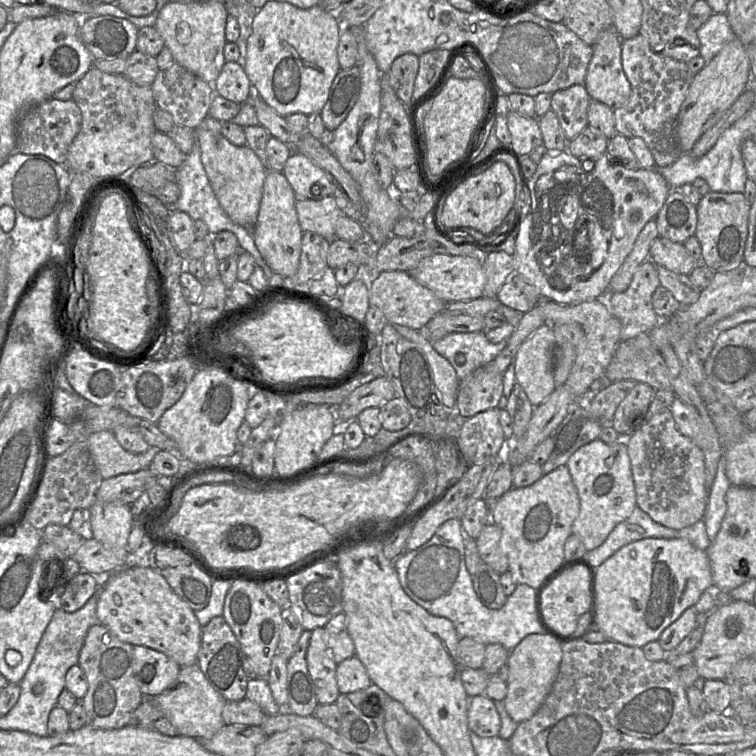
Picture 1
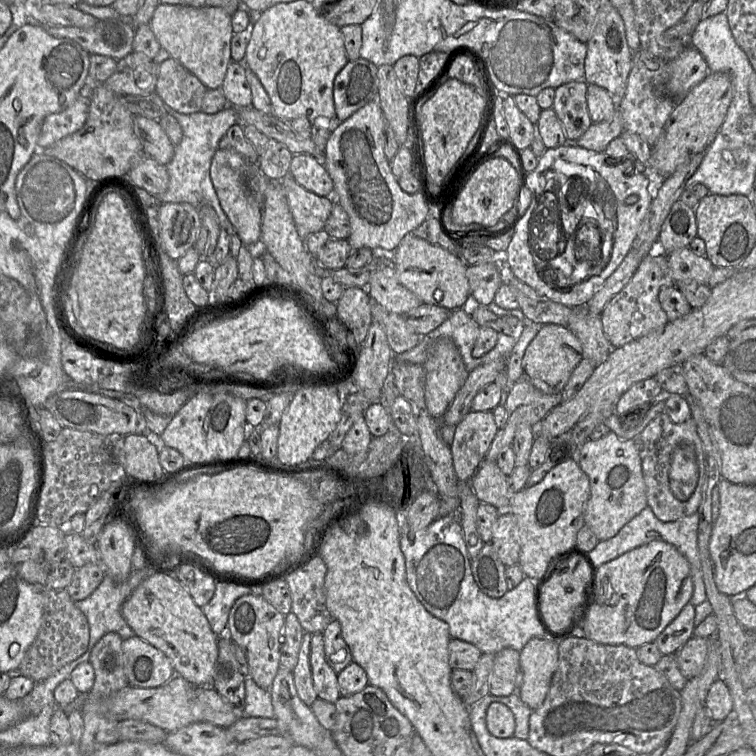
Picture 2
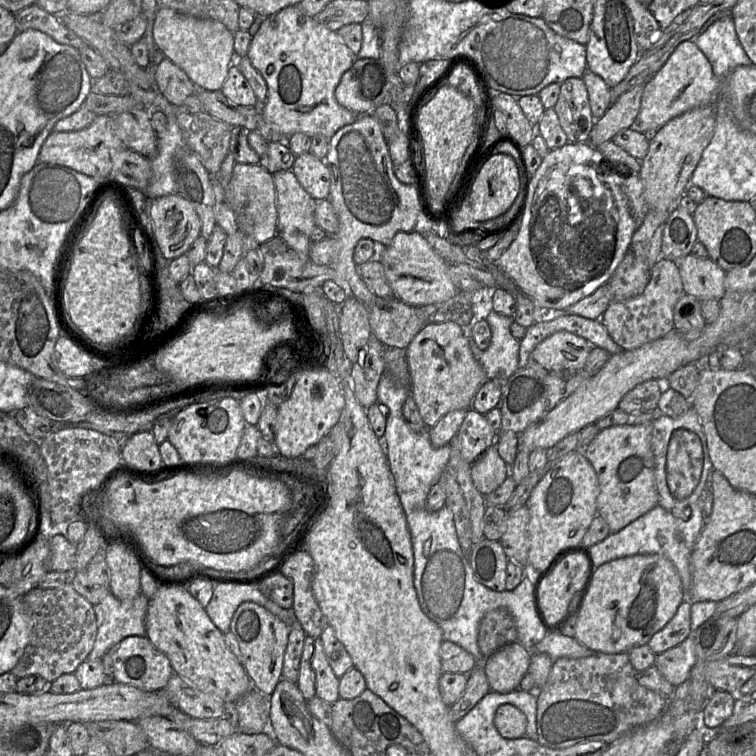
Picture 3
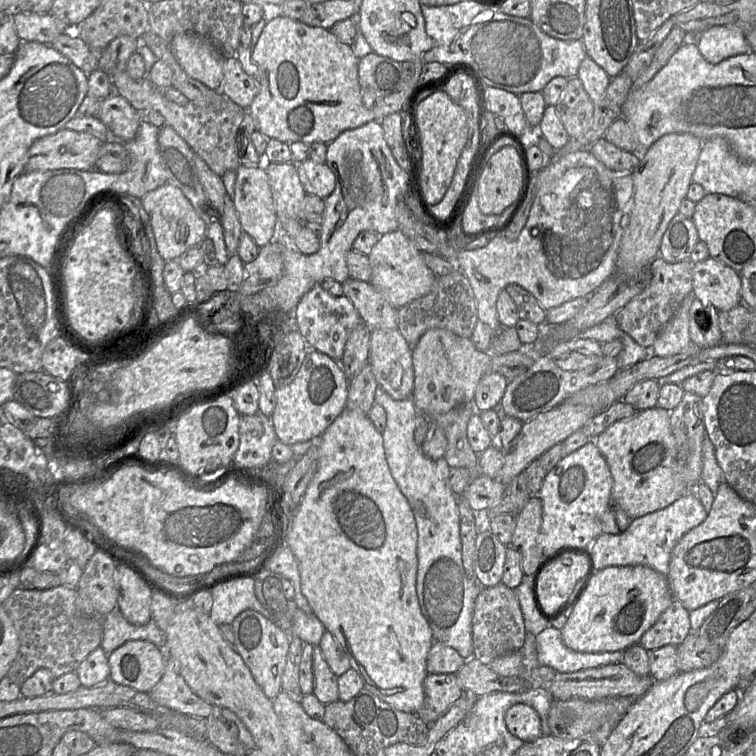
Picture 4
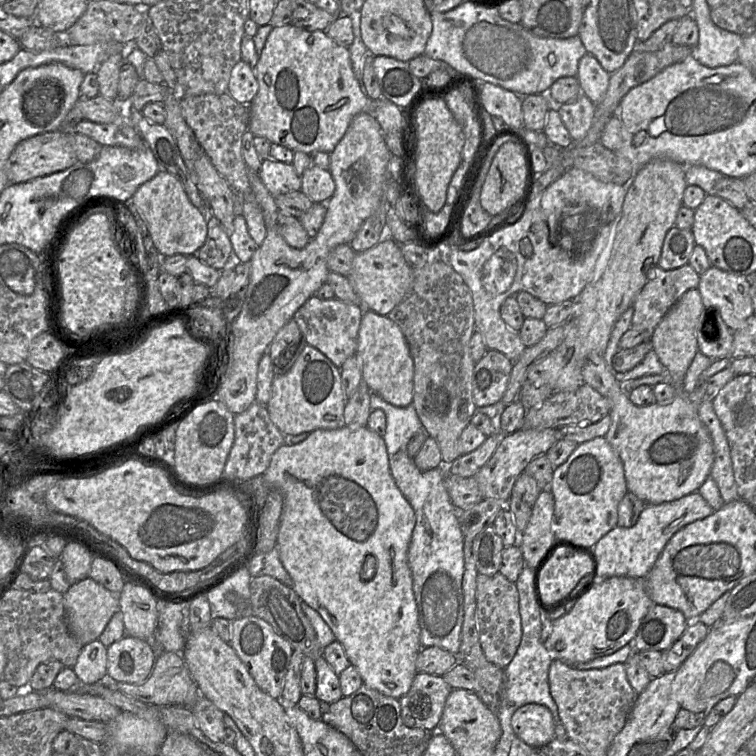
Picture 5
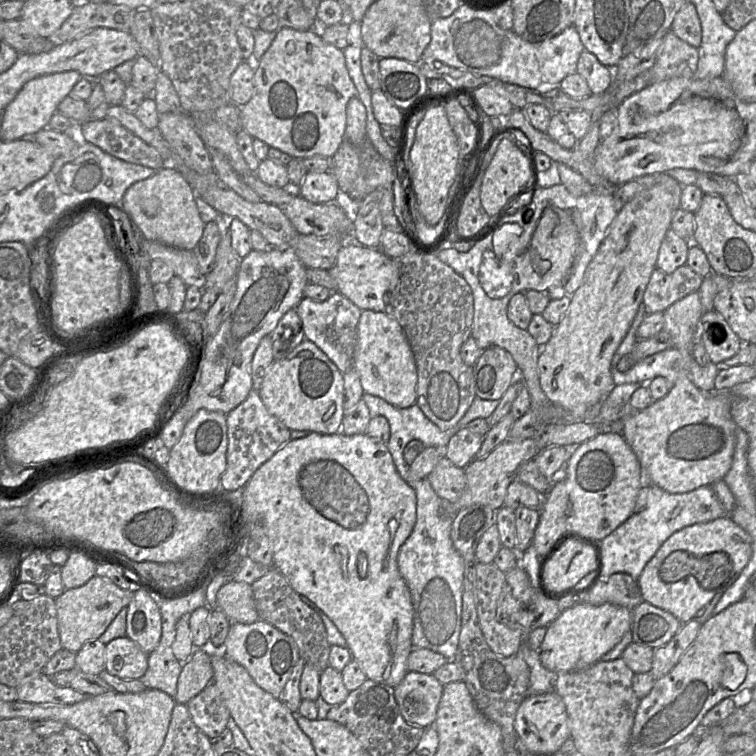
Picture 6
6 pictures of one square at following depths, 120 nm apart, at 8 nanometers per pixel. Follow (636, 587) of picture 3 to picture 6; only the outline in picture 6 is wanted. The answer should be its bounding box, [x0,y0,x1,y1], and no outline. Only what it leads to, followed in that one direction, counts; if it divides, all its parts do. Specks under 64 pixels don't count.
[538,602,632,674]

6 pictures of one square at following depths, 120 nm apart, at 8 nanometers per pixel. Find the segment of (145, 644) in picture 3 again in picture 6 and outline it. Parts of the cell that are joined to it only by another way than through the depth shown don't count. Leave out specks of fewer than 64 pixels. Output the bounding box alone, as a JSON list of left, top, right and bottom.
[105,635,148,680]

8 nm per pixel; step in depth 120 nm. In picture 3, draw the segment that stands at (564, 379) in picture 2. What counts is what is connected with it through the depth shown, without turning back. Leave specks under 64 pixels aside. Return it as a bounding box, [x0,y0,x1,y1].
[530,331,594,371]

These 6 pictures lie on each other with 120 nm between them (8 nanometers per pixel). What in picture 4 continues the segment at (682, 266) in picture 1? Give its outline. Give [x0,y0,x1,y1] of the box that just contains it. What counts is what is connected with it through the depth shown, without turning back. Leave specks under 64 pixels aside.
[692,258,741,311]

